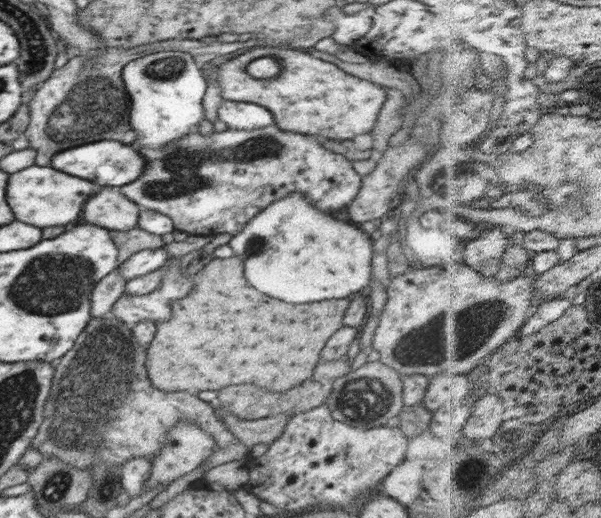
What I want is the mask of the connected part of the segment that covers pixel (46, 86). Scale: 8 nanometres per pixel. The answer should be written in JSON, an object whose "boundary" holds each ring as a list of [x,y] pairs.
{"boundary":[[[170,39],[134,46],[133,49],[104,49],[103,52],[97,52],[91,61],[72,55],[63,67],[54,69],[28,103],[31,123],[25,131],[25,137],[31,141],[31,149],[37,149],[37,165],[49,165],[53,153],[61,153],[61,149],[73,149],[73,145],[89,145],[89,141],[133,143],[135,130],[129,127],[127,121],[131,100],[122,80],[122,69],[135,58],[173,47],[177,45]]]}

